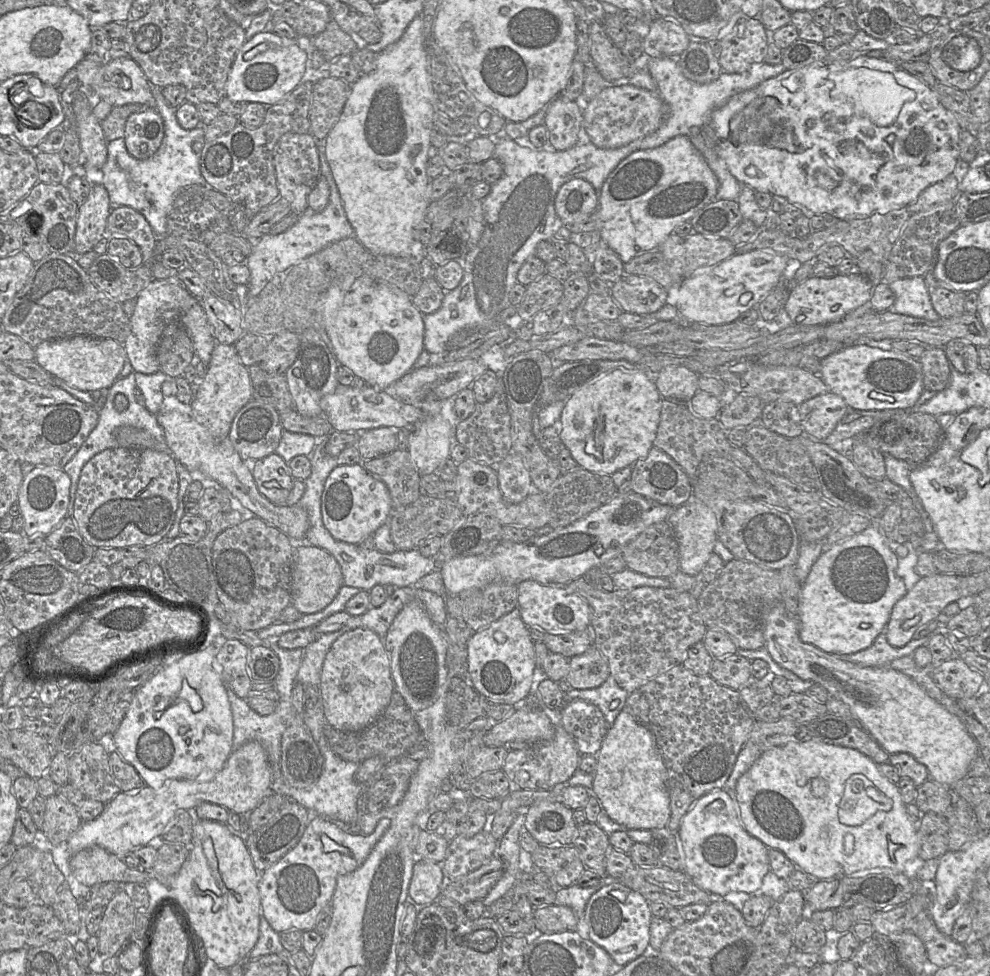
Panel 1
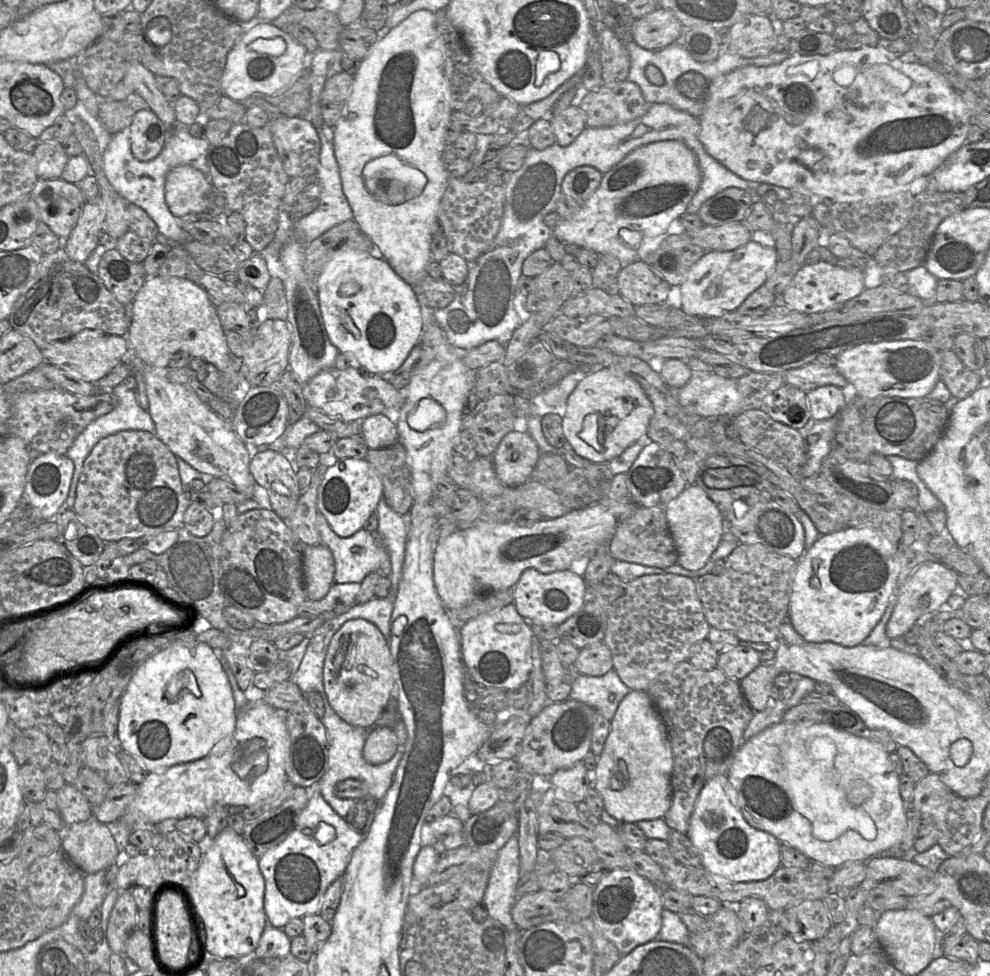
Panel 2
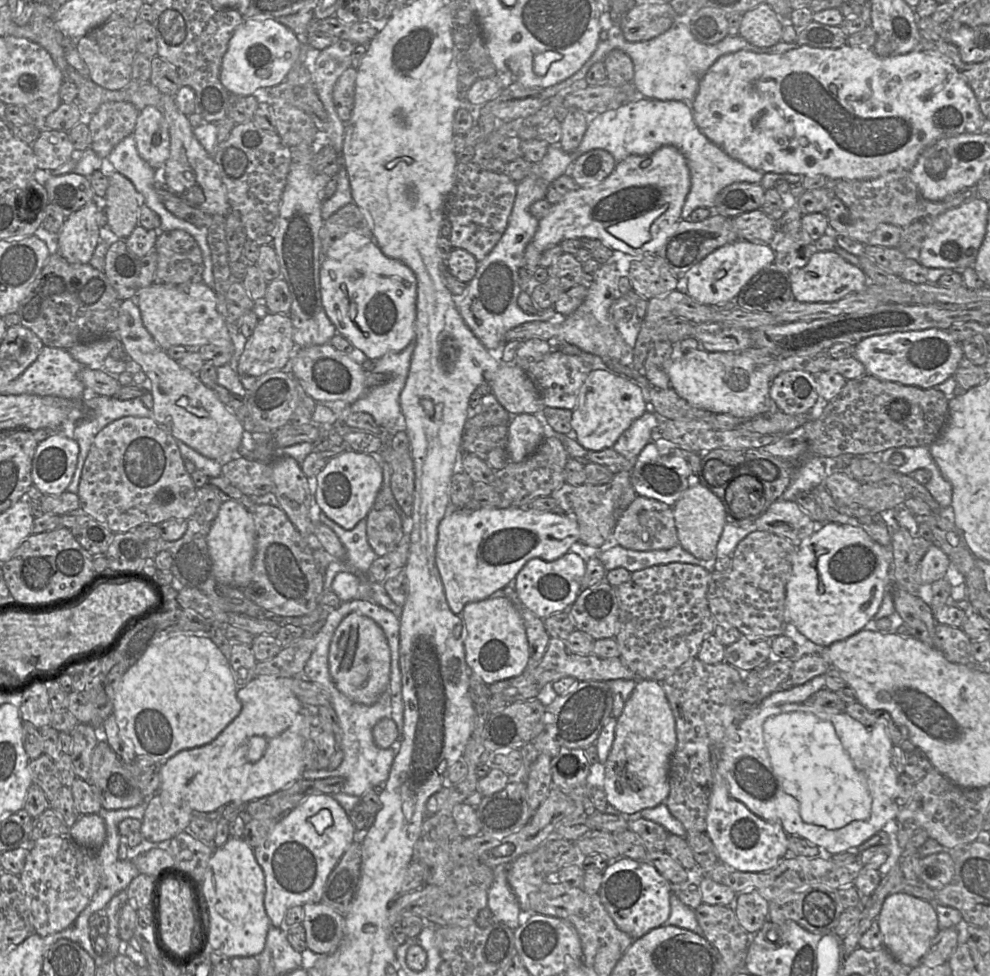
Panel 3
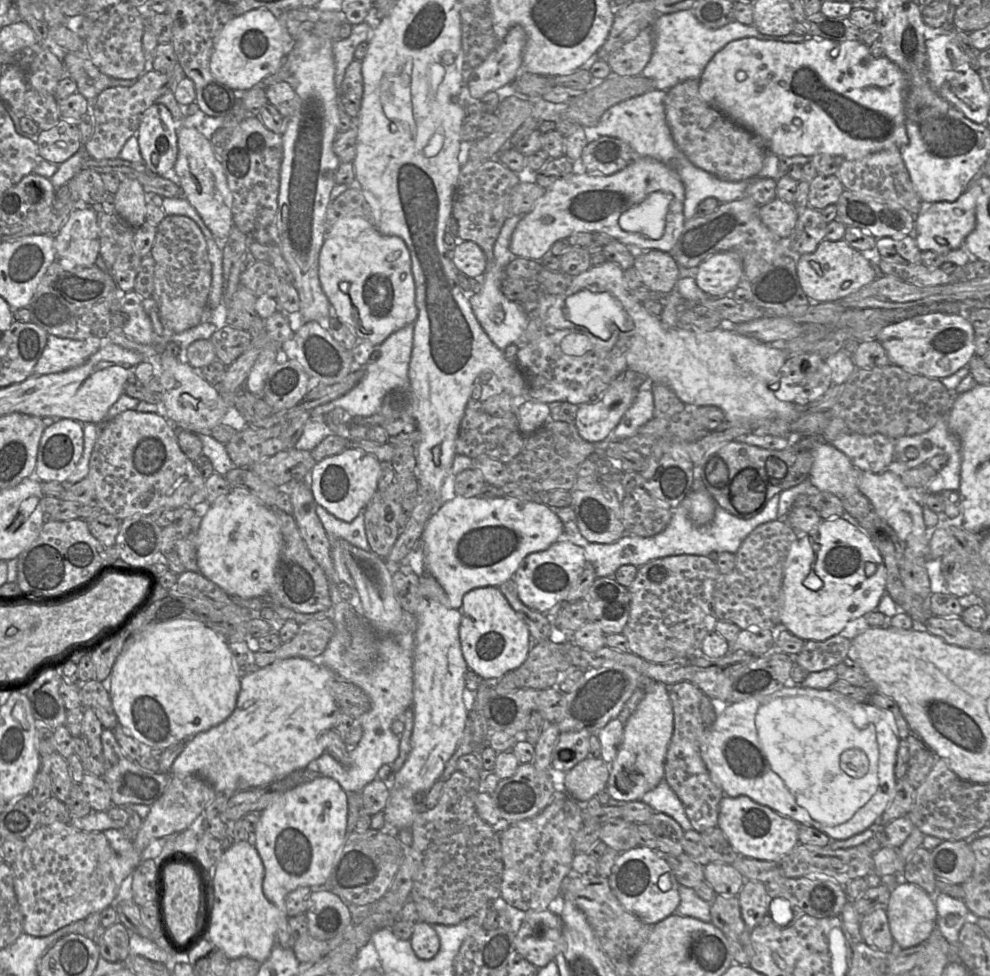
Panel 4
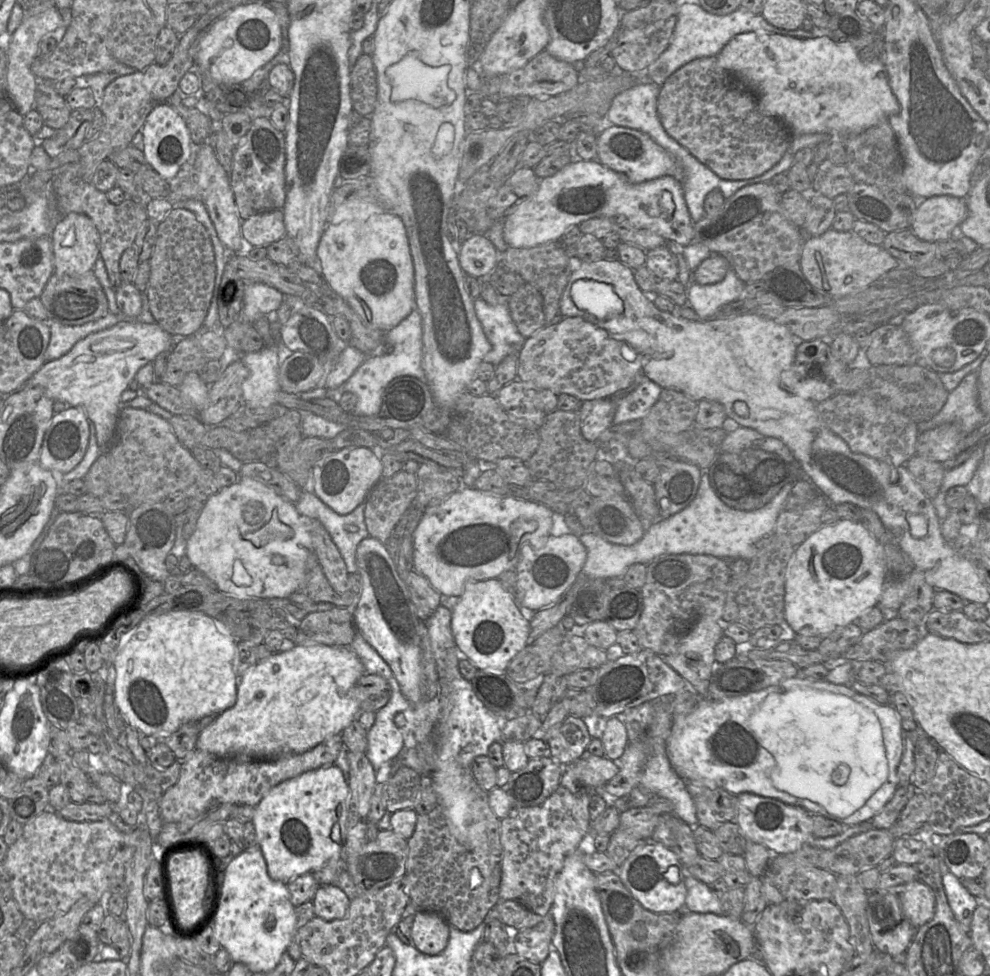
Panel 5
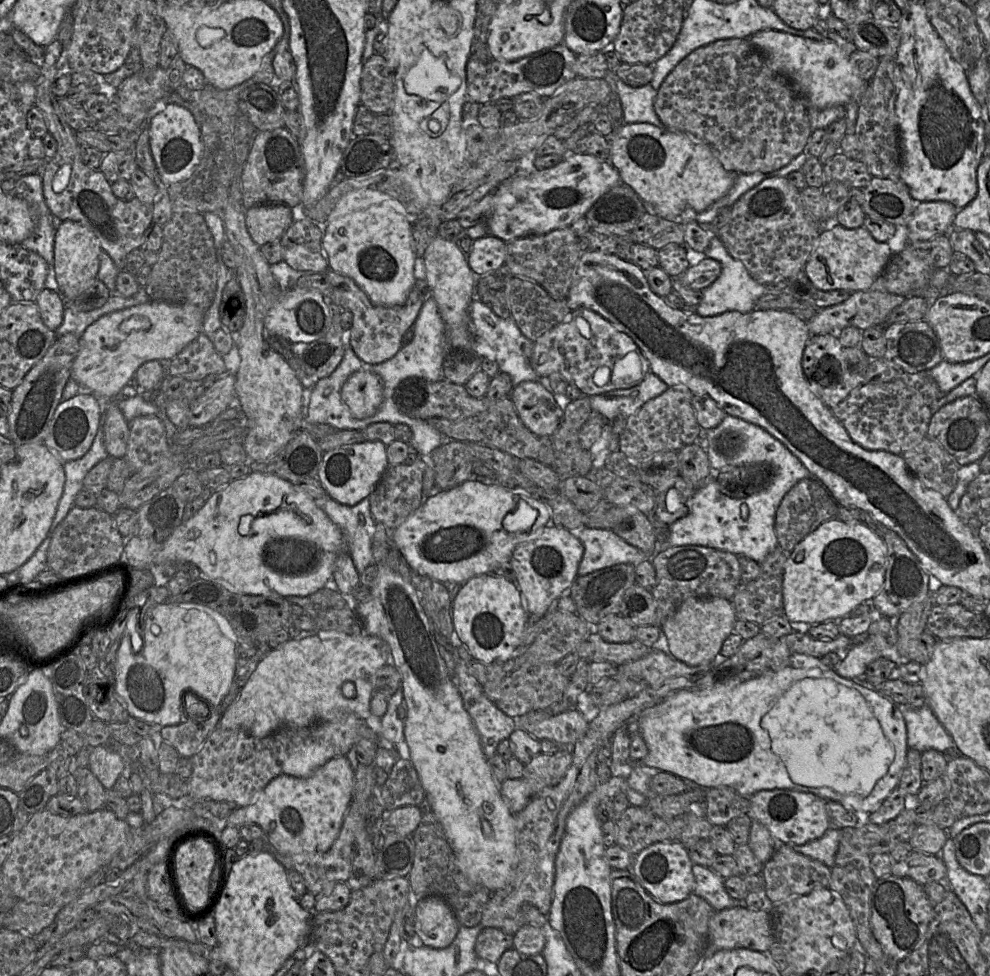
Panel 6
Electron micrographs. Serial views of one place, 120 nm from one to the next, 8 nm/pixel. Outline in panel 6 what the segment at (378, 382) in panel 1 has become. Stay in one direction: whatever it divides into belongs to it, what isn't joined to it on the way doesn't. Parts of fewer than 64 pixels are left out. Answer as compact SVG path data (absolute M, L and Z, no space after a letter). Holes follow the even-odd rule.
M362 188L343 195L326 219L322 247L328 268L350 277L377 305L403 303L415 284L416 253L411 224L390 207L391 197Z

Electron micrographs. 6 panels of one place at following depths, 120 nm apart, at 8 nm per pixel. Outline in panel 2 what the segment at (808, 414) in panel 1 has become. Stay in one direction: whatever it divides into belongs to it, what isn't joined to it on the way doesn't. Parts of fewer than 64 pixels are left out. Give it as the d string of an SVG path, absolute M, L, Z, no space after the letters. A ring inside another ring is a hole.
M825 385L811 390L807 393L807 401L814 421L837 416L845 406L843 391L835 385Z

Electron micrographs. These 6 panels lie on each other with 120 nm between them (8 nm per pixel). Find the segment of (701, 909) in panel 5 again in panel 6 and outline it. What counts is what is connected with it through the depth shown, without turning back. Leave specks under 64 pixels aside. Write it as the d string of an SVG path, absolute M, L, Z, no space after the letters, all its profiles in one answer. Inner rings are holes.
M693 865L695 888L693 893L705 899L718 912L735 907L739 903L729 896L724 881L709 867Z

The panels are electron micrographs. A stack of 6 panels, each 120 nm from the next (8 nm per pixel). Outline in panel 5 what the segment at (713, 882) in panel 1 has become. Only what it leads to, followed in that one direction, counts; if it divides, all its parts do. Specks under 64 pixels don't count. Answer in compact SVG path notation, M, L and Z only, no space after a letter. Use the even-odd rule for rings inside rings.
M752 793L740 794L737 799L735 822L742 834L748 842L764 845L773 855L793 854L814 839L813 815L803 807Z

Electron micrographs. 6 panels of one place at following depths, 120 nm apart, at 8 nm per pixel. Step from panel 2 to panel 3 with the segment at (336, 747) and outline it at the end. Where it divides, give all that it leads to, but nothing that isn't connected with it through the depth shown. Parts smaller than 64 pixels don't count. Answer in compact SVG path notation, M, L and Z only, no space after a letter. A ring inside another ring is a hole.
M325 686L330 703L338 717L340 725L340 736L337 740L337 749L343 751L343 760L340 765L333 769L305 770L302 777L305 779L320 779L330 777L342 777L345 779L343 789L339 793L330 794L350 816L355 805L361 802L361 797L372 789L380 789L386 783L395 752L390 748L379 748L373 739L373 727L382 719L391 716L391 697L388 689L383 692L378 700L372 705L363 705L351 701L342 694L336 686L327 688Z

